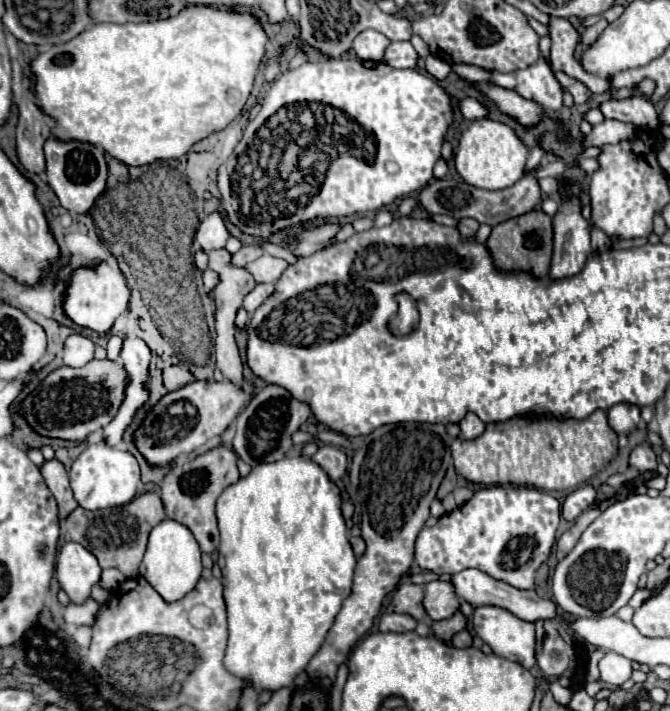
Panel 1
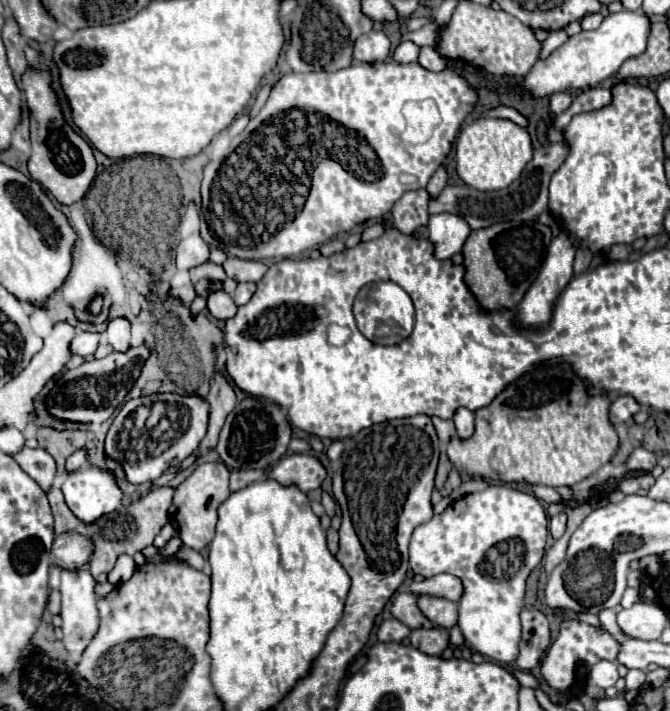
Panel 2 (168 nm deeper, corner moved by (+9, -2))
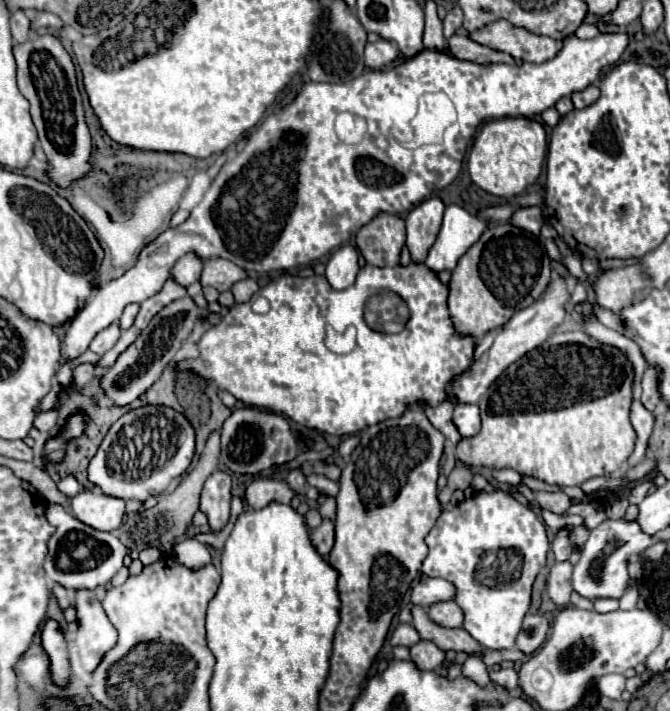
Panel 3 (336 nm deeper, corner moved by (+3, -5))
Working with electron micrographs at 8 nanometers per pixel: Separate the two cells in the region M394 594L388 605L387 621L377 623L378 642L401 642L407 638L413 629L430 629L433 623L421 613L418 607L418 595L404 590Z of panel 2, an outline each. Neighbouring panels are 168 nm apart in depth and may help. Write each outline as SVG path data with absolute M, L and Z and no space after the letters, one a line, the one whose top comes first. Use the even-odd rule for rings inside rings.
M404 590L405 593L402 593L402 591L396 592L391 602L389 602L388 611L391 607L391 613L388 613L389 617L398 619L412 630L433 627L433 623L421 613L418 607L418 595L407 590Z
M387 616L387 621L377 623L376 631L378 642L401 642L410 634L410 629L398 619Z

